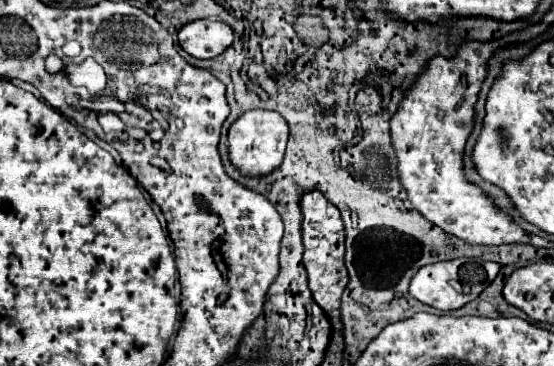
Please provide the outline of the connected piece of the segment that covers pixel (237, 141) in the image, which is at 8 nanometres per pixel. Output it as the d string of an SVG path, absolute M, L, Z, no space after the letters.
M262 108L248 110L242 116L238 116L228 130L230 160L244 174L262 176L278 168L284 158L286 142L288 142L288 124L278 112L272 110L262 110Z

